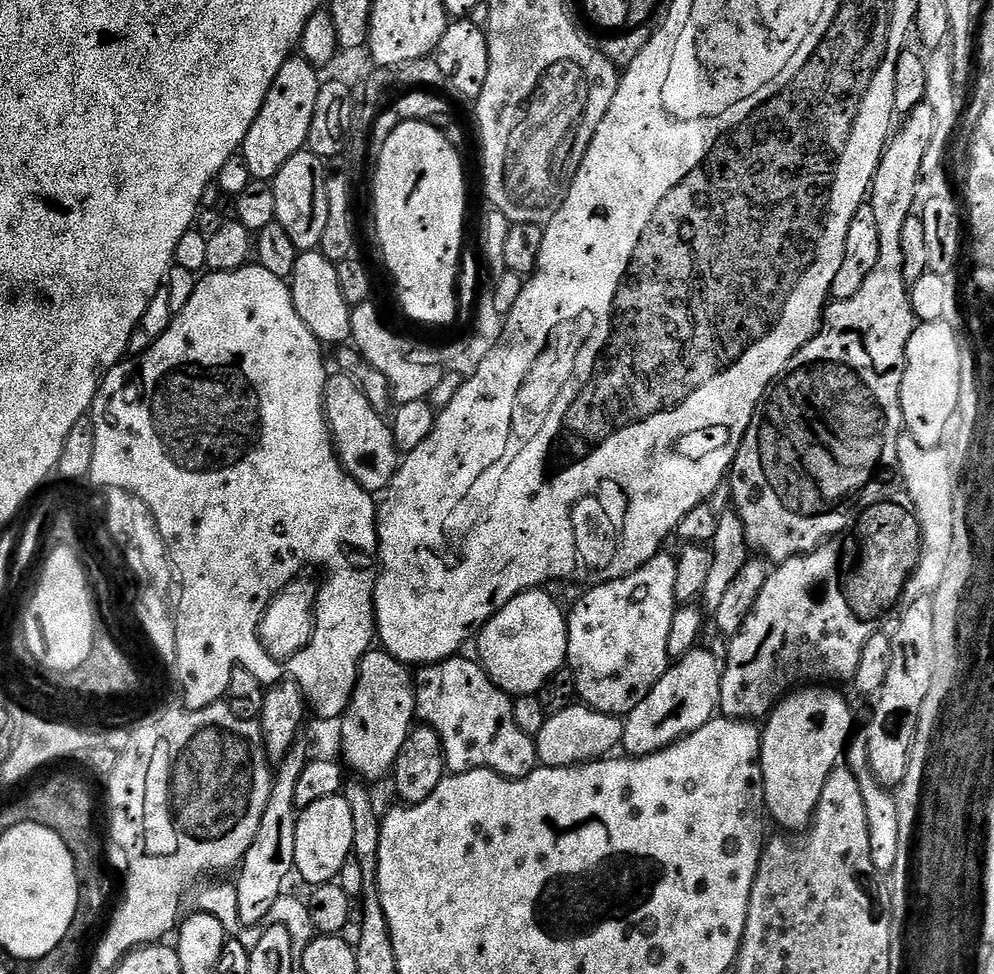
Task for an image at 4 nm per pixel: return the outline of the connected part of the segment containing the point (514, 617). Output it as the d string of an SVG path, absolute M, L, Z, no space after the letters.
M532 588L506 602L506 606L480 629L479 640L478 663L496 687L513 698L531 696L539 693L541 686L565 667L568 618L545 590Z

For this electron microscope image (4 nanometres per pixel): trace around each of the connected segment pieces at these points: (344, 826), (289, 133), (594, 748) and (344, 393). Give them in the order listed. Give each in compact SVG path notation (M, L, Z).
M342 794L331 796L330 798L322 798L322 802L314 802L310 806L306 806L297 815L296 833L294 834L295 875L297 877L300 875L308 883L308 886L333 883L339 877L342 866L346 866L346 862L353 859L353 846L353 815L350 814L350 805L346 802L346 798Z
M299 54L288 57L287 62L278 70L278 78L270 86L270 94L266 94L266 102L262 102L262 110L258 110L258 118L254 118L254 126L250 126L250 134L246 134L242 155L246 158L246 166L250 166L250 174L254 180L271 182L294 158L294 154L305 151L310 134L310 122L314 122L314 106L318 106L318 90L322 83L321 73L309 60Z
M573 703L571 708L561 712L551 713L540 733L534 737L536 741L536 759L546 768L570 768L578 764L586 764L589 760L605 759L615 748L621 747L624 739L624 722L621 717L602 714L598 710L589 708L583 703Z
M339 374L329 375L328 385L324 387L324 417L328 420L328 431L332 433L332 443L336 446L336 455L340 457L340 465L345 472L355 478L366 491L373 494L383 493L398 467L398 453L389 421L377 414L370 402L366 402L362 390L358 390L358 386L350 382L350 378Z

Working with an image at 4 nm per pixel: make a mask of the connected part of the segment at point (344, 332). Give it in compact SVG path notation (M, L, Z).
M318 250L301 252L294 262L294 270L290 277L294 310L298 310L298 318L314 334L321 345L336 344L344 346L352 338L352 308L342 298L342 286L338 282L338 270L333 261L326 259Z

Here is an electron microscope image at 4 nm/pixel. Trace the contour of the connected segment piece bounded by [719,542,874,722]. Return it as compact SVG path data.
M825 542L820 547L809 552L807 556L795 556L789 560L777 563L769 571L766 586L762 586L762 594L758 594L758 602L754 602L754 610L750 610L750 618L738 630L738 634L727 641L728 644L728 661L725 659L722 664L722 675L720 678L720 706L719 711L729 720L747 720L749 722L759 721L767 717L772 709L789 695L797 686L812 686L817 682L836 682L832 680L855 681L858 662L862 658L862 650L866 642L874 634L873 625L865 623L856 623L856 602L850 600L848 596L840 594L840 578L835 578L835 549L831 549Z

